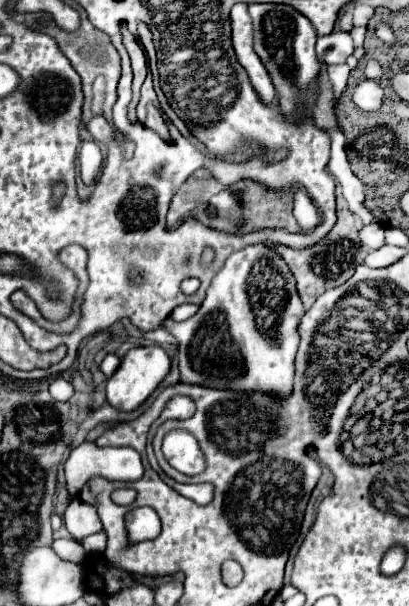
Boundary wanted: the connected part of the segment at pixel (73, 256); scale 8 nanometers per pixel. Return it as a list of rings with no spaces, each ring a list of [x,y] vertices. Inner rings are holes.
[[[72,244],[72,246],[68,246],[68,248],[64,248],[60,252],[60,260],[74,270],[74,274],[80,280],[80,290],[78,292],[82,292],[84,286],[90,282],[88,280],[88,272],[86,272],[86,262],[88,262],[86,248],[84,246],[78,246],[78,244]]]

